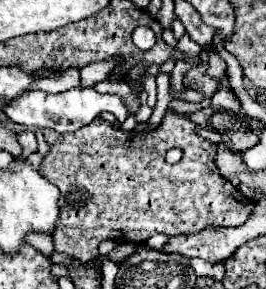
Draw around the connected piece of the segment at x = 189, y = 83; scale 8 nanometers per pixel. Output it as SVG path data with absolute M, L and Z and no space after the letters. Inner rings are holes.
M202 51L200 57L202 57L202 63L200 63L198 67L190 69L190 71L184 75L184 85L186 85L186 87L192 87L192 89L196 89L196 91L200 91L200 93L204 93L206 97L212 97L214 91L218 89L218 81L210 79L210 77L206 75L208 53Z

